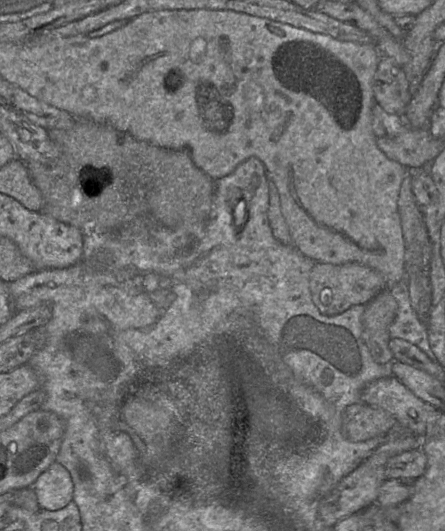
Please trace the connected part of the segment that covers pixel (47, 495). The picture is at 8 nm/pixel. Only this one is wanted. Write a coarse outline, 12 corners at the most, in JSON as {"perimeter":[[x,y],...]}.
{"perimeter":[[51,464],[32,485],[41,508],[73,500],[68,470]]}

